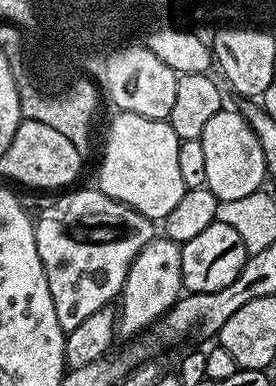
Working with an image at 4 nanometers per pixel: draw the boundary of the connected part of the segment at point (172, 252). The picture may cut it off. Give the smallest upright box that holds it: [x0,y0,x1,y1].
[118,238,182,338]

